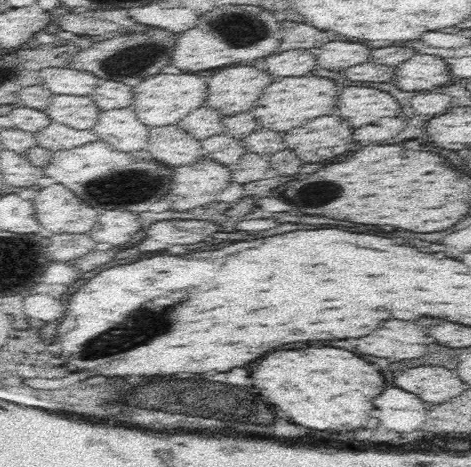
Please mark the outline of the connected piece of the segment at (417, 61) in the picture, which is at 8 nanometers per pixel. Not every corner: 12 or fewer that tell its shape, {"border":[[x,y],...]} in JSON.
{"border":[[415,54],[395,68],[403,91],[436,91],[453,83],[448,63]]}

